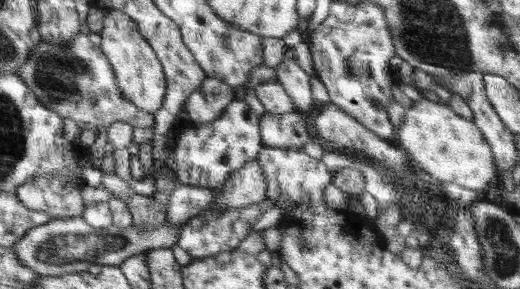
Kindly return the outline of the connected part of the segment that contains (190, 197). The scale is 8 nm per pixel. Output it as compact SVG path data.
M178 183L171 191L166 221L170 225L183 225L192 216L204 212L214 198L214 189Z

